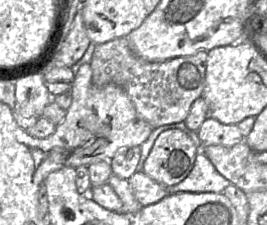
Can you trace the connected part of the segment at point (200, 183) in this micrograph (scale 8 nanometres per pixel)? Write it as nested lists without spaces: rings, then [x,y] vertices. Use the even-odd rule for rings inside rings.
[[[199,151],[188,176],[177,185],[169,187],[168,194],[178,192],[223,193],[230,184],[231,182],[218,172],[204,152]]]

